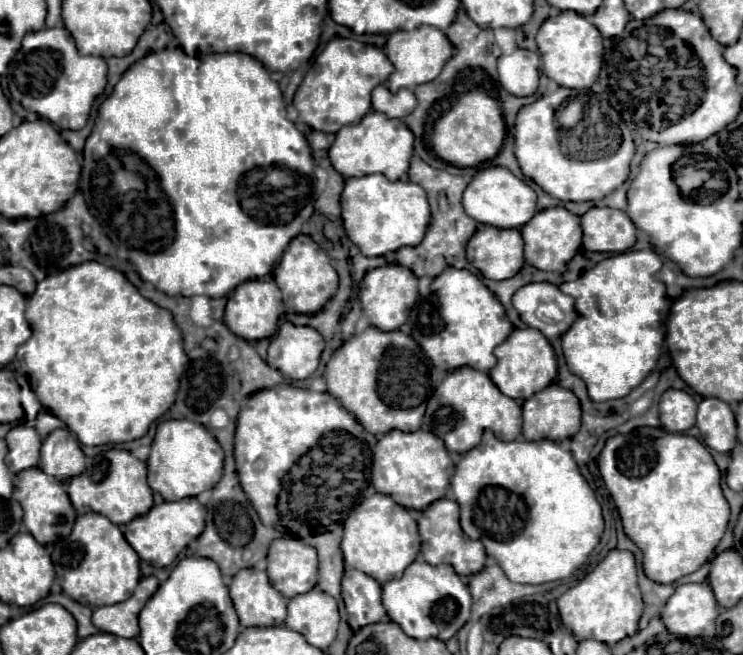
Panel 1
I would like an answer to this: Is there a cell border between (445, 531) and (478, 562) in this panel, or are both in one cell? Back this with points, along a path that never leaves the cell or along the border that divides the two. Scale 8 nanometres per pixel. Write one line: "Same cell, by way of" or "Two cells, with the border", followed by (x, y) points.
Same cell, by way of (453, 546), (473, 553)

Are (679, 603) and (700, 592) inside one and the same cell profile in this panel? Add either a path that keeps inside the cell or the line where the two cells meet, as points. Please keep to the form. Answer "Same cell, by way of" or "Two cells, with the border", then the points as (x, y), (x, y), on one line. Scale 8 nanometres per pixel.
Same cell, by way of (692, 604)

